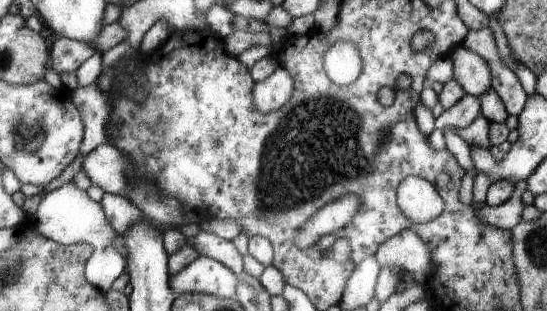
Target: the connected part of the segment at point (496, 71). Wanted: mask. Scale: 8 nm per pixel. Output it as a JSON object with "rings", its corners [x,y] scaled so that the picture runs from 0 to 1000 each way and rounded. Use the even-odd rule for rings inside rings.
{"rings":[[[890,87],[879,100],[857,100],[850,132],[846,132],[846,151],[861,158],[865,170],[872,170],[887,196],[894,196],[894,209],[898,209],[898,286],[916,312],[931,370],[949,370],[963,331],[963,305],[960,305],[960,286],[952,280],[941,228],[931,228],[916,203],[916,190],[909,177],[905,125],[898,113],[898,93]]]}

